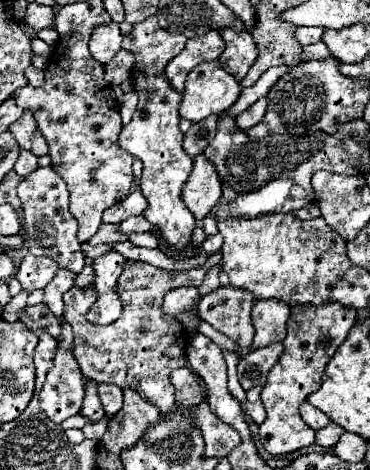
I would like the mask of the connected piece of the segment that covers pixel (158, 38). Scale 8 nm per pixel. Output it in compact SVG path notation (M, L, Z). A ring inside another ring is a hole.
M157 16L145 18L143 22L133 26L131 34L123 42L123 48L135 54L133 86L135 92L139 94L139 106L131 122L123 126L119 134L119 144L143 162L143 176L139 186L141 194L149 202L143 216L155 226L155 234L161 240L161 244L165 248L175 248L179 254L187 250L191 242L191 232L195 228L195 218L181 198L181 190L193 168L193 160L181 148L183 142L183 134L179 130L181 94L171 90L165 78L165 66L185 48L185 42L187 42L185 36L163 30L157 22Z

